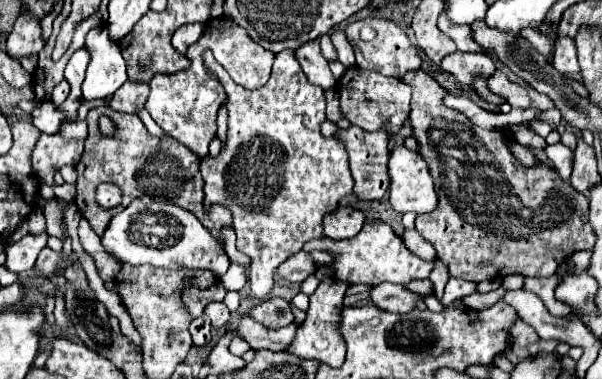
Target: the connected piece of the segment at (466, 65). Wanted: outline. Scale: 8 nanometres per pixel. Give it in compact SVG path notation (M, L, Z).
M459 51L446 56L441 62L441 68L445 72L453 74L459 84L469 84L469 86L471 86L471 78L475 78L475 74L479 74L479 78L489 78L495 72L495 66L487 54Z

